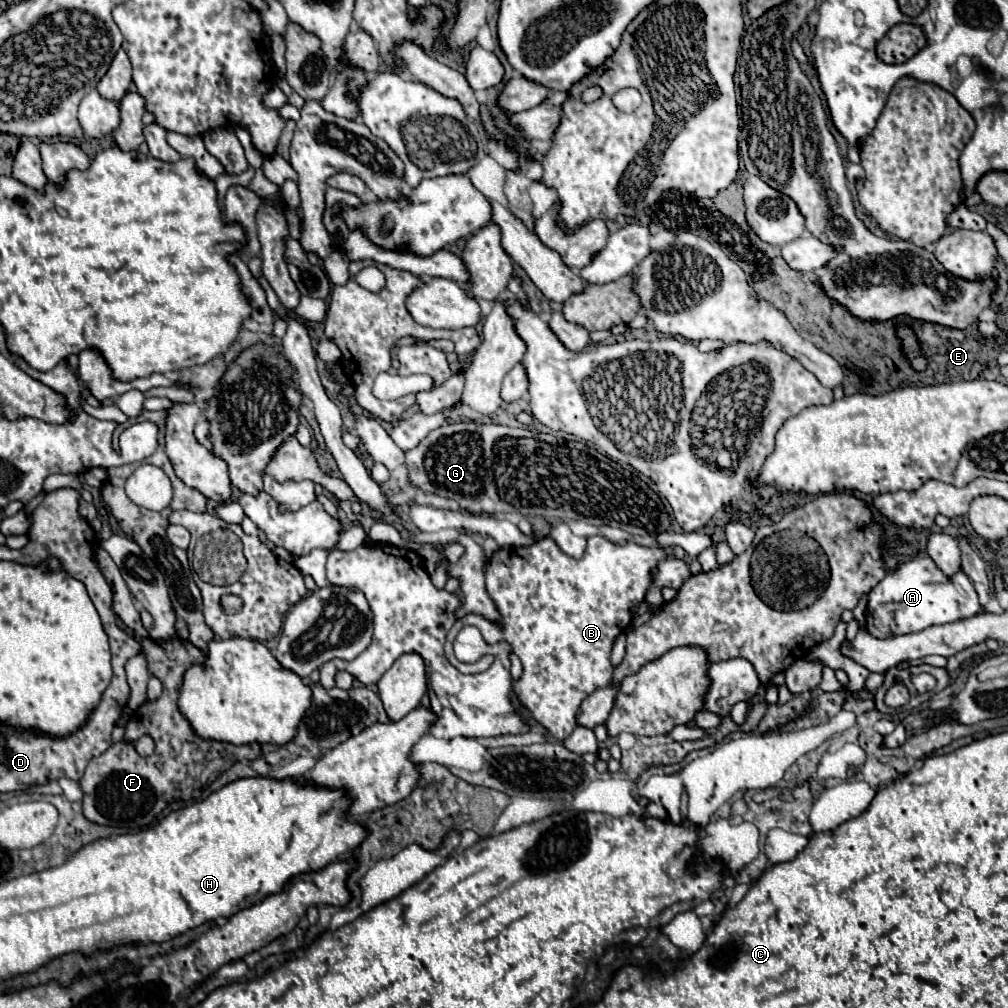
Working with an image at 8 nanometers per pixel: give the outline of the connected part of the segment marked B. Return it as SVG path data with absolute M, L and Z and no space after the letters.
M592 535L588 539L586 551L582 559L574 559L560 551L556 541L552 537L542 537L534 541L528 547L512 547L512 549L500 549L494 553L486 565L486 591L490 593L492 601L496 603L504 625L496 625L480 615L464 615L454 623L450 629L444 653L446 659L460 671L460 673L476 673L484 671L490 663L460 663L454 657L452 641L456 633L466 627L474 625L480 629L484 641L488 645L494 645L498 641L508 641L512 645L512 651L520 657L524 673L518 681L514 681L514 693L526 705L532 713L532 717L542 723L554 737L566 739L572 735L572 731L578 727L576 713L580 709L580 703L598 687L604 687L612 681L612 663L610 663L610 651L614 639L628 627L632 617L636 615L638 605L644 601L650 579L658 567L660 561L668 559L672 555L672 547L642 547L636 543L612 543L600 535Z

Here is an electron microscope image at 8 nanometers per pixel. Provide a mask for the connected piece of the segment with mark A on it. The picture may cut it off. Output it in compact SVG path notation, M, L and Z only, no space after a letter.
M926 553L900 565L896 573L888 573L868 595L866 631L874 637L890 637L904 633L918 633L930 625L946 625L964 617L980 613L978 595L970 579L958 571L954 577L944 577Z

